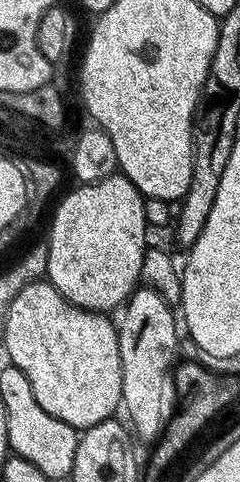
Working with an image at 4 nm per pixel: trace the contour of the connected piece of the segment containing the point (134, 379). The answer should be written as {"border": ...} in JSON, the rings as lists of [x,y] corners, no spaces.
{"border":[[[148,286],[134,288],[120,313],[117,341],[121,359],[121,399],[123,408],[129,411],[128,423],[138,441],[160,441],[179,407],[177,381],[173,372],[179,349],[174,313],[161,293]]]}

